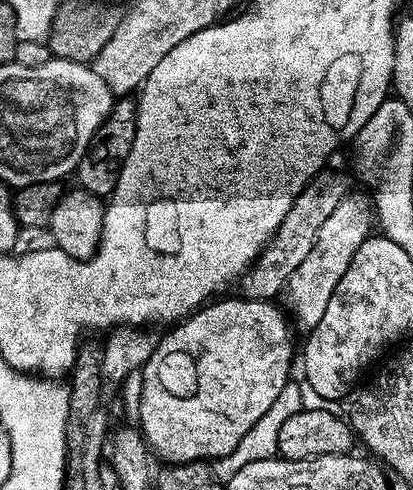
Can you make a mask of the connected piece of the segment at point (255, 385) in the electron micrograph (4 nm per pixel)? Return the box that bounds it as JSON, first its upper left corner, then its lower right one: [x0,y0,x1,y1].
[138,298,294,465]

